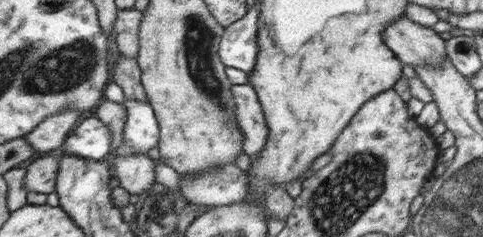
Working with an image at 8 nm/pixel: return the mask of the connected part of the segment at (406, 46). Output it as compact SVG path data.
M404 16L385 26L383 41L401 64L412 67L441 64L447 54L438 33Z

